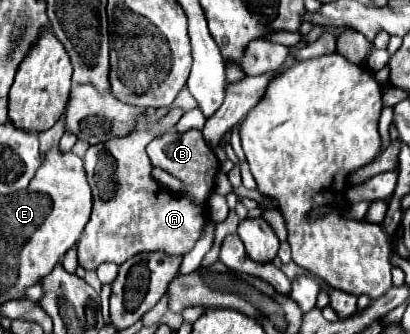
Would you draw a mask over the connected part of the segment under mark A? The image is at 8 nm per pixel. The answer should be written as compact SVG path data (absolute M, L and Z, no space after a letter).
M172 110L164 118L150 122L138 120L138 130L108 142L90 146L84 156L84 170L92 188L92 214L78 240L78 266L84 270L96 270L102 262L124 264L128 258L140 252L162 252L166 256L184 256L202 236L202 228L208 222L208 208L192 202L184 194L172 194L160 186L150 170L146 146L154 136L160 136L174 128L182 110Z

